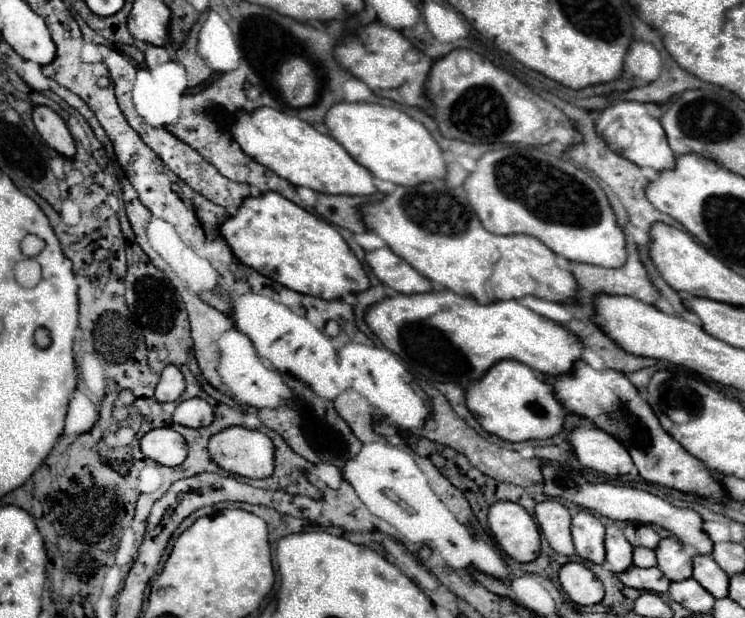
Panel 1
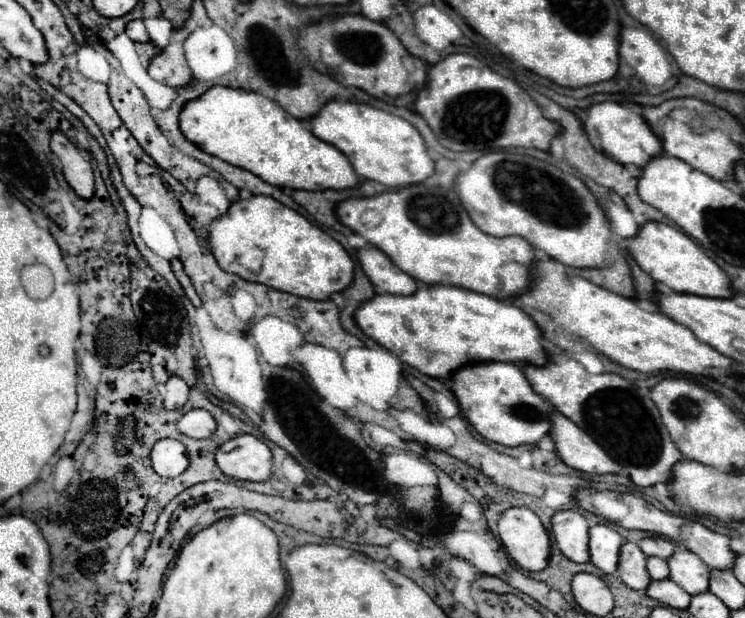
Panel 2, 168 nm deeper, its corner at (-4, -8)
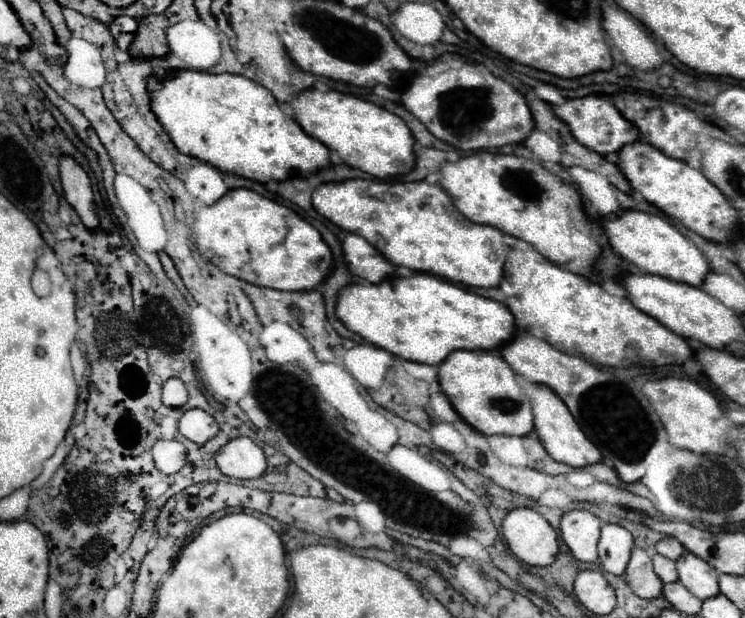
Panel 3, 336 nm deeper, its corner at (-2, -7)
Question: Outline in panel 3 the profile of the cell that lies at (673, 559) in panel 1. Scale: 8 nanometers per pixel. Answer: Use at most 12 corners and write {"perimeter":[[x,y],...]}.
{"perimeter":[[686,551],[678,581],[698,599],[718,595],[718,571]]}

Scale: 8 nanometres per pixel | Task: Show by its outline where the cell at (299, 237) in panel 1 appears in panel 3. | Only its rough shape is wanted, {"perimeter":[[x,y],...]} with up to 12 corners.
{"perimeter":[[252,189],[198,207],[224,273],[312,291],[334,269],[310,223]]}

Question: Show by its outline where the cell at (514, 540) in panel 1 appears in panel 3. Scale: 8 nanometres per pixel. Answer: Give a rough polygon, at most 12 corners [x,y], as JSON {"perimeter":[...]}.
{"perimeter":[[512,509],[503,537],[518,560],[546,567],[558,535],[534,509]]}

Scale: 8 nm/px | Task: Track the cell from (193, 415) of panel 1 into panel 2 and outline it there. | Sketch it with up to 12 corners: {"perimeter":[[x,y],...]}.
{"perimeter":[[190,410],[178,430],[190,438],[210,438],[216,420],[208,410]]}

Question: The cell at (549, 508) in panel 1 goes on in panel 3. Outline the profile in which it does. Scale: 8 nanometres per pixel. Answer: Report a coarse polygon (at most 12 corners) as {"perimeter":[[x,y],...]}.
{"perimeter":[[590,511],[562,515],[562,539],[578,561],[598,561],[602,521]]}

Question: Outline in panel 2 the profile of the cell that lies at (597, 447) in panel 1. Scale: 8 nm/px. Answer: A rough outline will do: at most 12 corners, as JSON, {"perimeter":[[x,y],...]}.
{"perimeter":[[552,412],[550,436],[564,464],[586,474],[620,466],[572,420]]}

